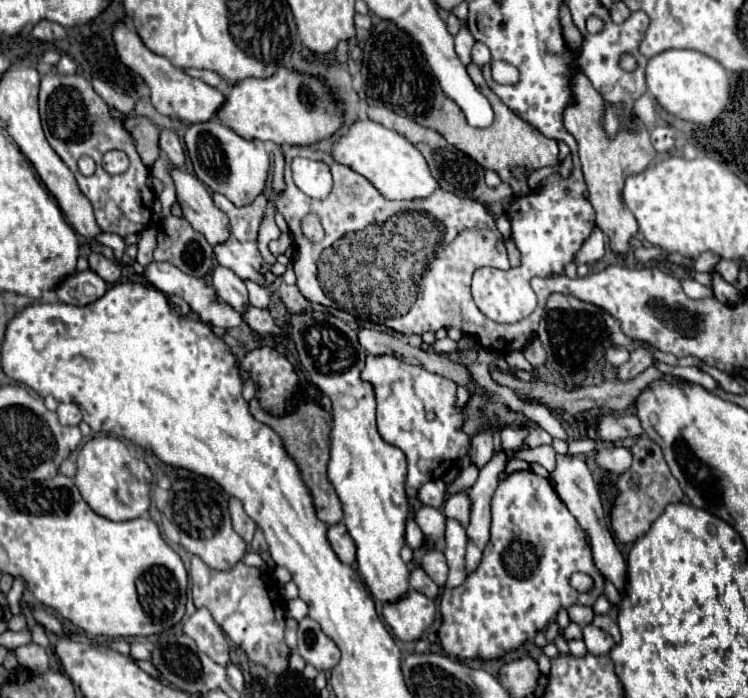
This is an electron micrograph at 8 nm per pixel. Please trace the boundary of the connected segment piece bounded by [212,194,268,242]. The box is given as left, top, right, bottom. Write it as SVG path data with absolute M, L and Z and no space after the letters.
M214 194L212 196L216 206L228 216L230 220L230 232L240 242L254 242L258 238L260 224L264 220L264 212L268 206L268 198L260 194L252 204L246 204L242 208L234 206L226 196Z

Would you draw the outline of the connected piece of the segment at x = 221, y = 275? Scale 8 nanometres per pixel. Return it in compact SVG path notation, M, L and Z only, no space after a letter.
M216 264L212 270L212 284L224 302L228 302L230 306L236 306L236 310L240 312L246 310L248 306L246 286L230 268Z

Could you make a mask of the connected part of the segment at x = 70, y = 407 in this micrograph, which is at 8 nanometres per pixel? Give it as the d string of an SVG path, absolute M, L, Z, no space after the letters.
M72 402L60 404L56 414L60 418L60 424L66 424L66 426L78 426L82 422L82 410Z

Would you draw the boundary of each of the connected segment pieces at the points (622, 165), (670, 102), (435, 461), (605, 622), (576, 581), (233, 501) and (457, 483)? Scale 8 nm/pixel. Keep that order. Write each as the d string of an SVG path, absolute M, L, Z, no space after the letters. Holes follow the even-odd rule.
M576 74L572 80L572 90L576 96L576 104L568 106L564 112L564 128L576 138L580 148L580 162L584 170L584 178L588 184L588 202L596 210L596 226L608 236L610 250L616 256L626 256L632 246L630 240L638 234L638 222L632 212L622 202L622 188L628 176L644 172L652 160L656 158L656 148L650 142L650 132L644 128L640 120L634 122L634 132L620 132L614 140L610 140L602 130L604 116L604 98L594 90L584 74Z
M666 50L650 58L646 68L646 84L648 92L664 110L702 126L710 126L730 100L730 76L724 66L696 50Z
M370 356L366 358L366 368L362 372L362 378L374 384L376 392L376 424L380 436L384 442L400 448L406 458L408 458L408 476L406 476L406 494L410 498L416 496L416 490L428 482L428 480L438 480L444 478L444 474L468 454L470 448L470 438L460 430L462 426L462 412L454 406L454 394L456 394L456 384L446 378L432 374L424 370L422 366L412 366L404 364L392 356ZM428 412L434 412L436 418L428 420Z
M594 616L594 624L602 630L606 630L608 634L612 634L612 638L618 642L620 640L620 632L618 632L618 624L610 618L610 616Z
M576 572L576 574L572 574L572 578L570 578L570 586L572 586L574 590L578 590L578 592L586 592L586 590L592 588L592 578L586 576L586 574Z
M230 498L230 516L232 516L232 524L234 530L242 536L244 542L252 542L254 532L256 532L256 522L252 522L252 518L248 518L248 514L242 508L242 502L238 498Z
M472 464L466 466L466 468L456 476L456 480L448 484L448 494L458 494L458 492L464 492L464 490L470 490L472 484L476 482L476 478L478 478L476 466L472 466Z

